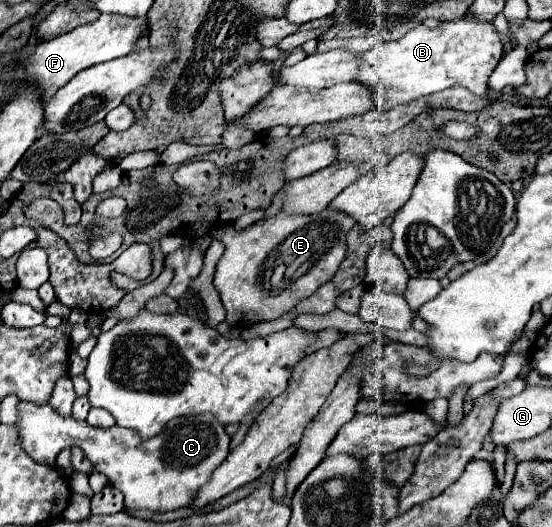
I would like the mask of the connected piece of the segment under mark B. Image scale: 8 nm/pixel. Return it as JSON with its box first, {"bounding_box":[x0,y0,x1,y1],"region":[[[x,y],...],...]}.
{"bounding_box":[357,16,505,108],"region":[[[463,16],[459,20],[441,22],[435,28],[419,24],[407,36],[397,42],[383,42],[369,52],[361,54],[361,72],[357,82],[367,82],[371,88],[383,86],[389,94],[377,100],[387,108],[403,102],[447,90],[451,86],[465,86],[475,94],[487,92],[487,80],[499,60],[505,54],[503,42],[497,38],[497,30],[491,22]]]}

